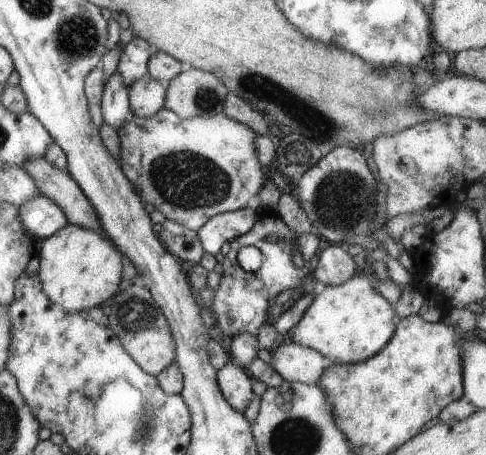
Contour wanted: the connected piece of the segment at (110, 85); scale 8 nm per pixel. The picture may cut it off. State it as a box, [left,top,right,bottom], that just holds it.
[102,70,131,129]

